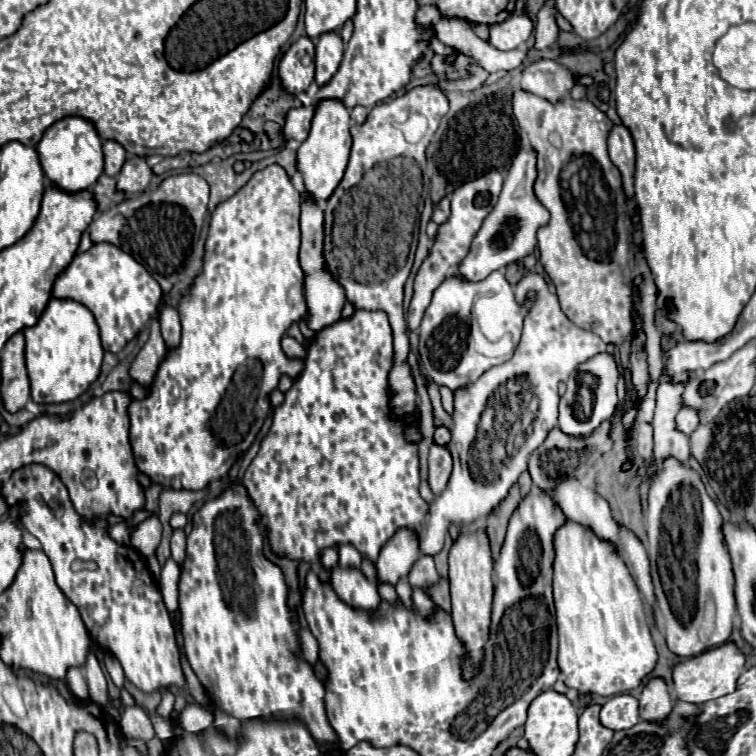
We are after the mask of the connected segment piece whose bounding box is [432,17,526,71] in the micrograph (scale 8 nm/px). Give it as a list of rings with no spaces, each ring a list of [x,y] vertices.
[[[442,17],[432,29],[442,43],[454,47],[456,51],[462,51],[462,55],[470,57],[474,65],[480,65],[486,71],[500,71],[500,69],[510,71],[520,67],[526,59],[526,53],[520,49],[514,51],[492,49],[492,45],[488,45],[486,41],[482,41],[472,33],[470,25],[464,19]]]

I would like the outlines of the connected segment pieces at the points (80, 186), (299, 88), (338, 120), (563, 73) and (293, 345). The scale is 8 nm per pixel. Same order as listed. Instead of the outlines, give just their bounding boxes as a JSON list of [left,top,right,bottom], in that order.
[[36,117,104,193],[278,37,314,95],[296,101,352,203],[522,59,574,101],[282,335,306,359]]

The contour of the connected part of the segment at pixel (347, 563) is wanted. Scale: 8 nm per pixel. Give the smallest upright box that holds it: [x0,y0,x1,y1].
[338,545,360,567]

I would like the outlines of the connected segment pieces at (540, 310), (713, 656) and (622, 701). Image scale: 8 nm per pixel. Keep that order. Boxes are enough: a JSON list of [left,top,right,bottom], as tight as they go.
[[420,273,606,555],[672,643,744,705],[600,695,640,731]]

